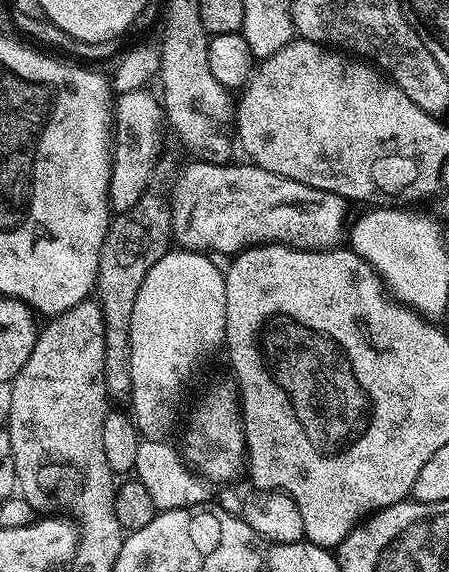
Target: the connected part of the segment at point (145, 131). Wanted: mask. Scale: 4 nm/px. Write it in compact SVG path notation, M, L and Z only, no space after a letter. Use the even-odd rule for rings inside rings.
M145 87L122 91L116 96L113 122L115 130L111 136L113 172L109 174L109 206L114 212L120 213L134 207L150 190L153 170L165 147L167 122L162 100Z

